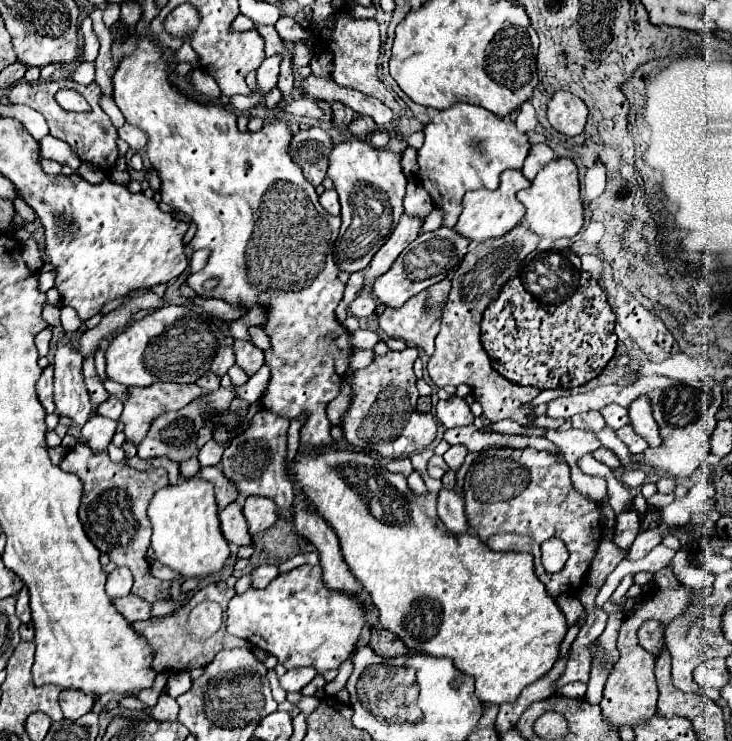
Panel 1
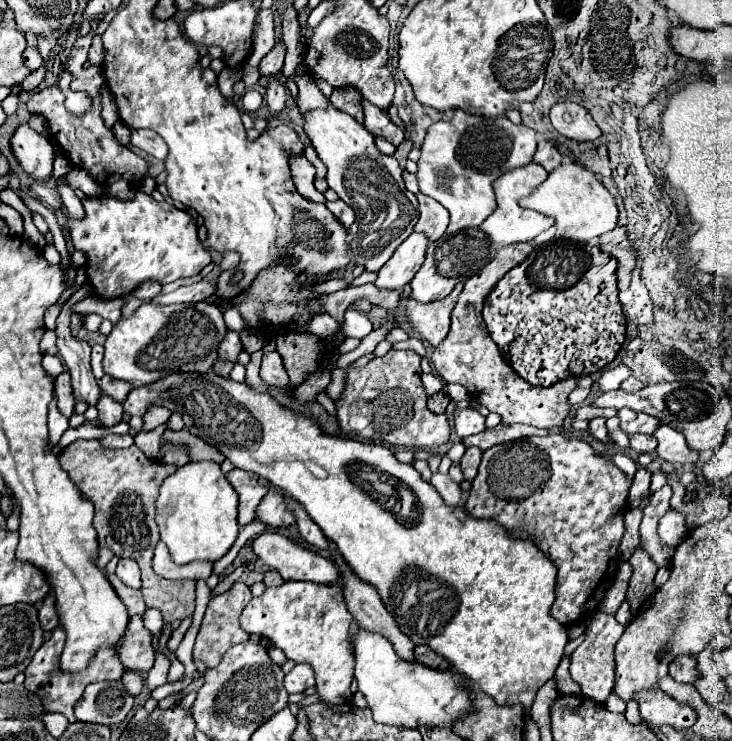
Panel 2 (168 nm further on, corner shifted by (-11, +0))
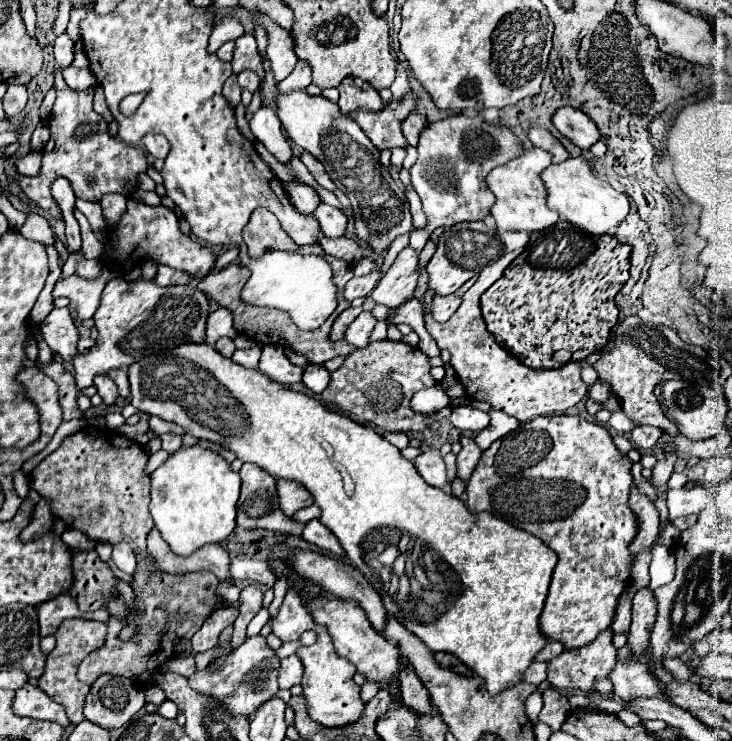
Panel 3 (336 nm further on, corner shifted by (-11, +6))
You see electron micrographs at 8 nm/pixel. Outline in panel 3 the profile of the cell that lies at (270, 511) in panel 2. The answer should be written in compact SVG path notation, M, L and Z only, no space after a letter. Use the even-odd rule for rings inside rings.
M278 480L276 488L278 488L278 506L286 516L292 516L296 510L312 504L312 496L308 494L308 490L304 490L304 486L296 482Z

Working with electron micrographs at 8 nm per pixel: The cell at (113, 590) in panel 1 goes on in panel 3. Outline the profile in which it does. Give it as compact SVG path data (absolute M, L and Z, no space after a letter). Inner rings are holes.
M120 542L120 544L114 546L112 560L118 566L118 570L122 570L122 572L126 572L126 574L136 572L136 556L134 556L132 548L126 542Z

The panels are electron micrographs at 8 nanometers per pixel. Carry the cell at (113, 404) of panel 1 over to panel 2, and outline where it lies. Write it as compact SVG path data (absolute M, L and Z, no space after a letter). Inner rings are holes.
M186 372L186 374L168 374L152 384L146 386L138 386L132 388L126 402L124 402L124 412L128 412L130 416L144 416L148 406L166 406L170 412L178 412L184 420L184 426L190 434L202 438L204 442L212 444L214 448L218 448L236 468L254 472L256 476L268 480L272 486L278 486L280 490L284 490L284 494L292 496L294 500L298 500L304 510L308 512L308 516L322 528L322 532L326 534L328 540L332 540L336 544L336 550L342 554L344 562L348 564L348 568L364 582L372 584L384 606L388 608L388 612L394 616L396 624L400 626L400 630L414 640L414 644L426 644L430 646L434 652L438 652L440 656L444 656L454 670L466 674L482 692L486 692L490 698L494 698L496 704L500 706L510 706L510 704L522 704L526 710L532 706L536 692L555 675L558 668L558 662L562 658L564 646L568 644L568 634L566 628L554 620L550 616L550 606L554 602L554 586L556 586L556 566L554 562L532 542L532 540L522 540L522 538L512 538L510 532L494 522L494 520L484 520L484 518L472 518L470 514L466 514L464 518L464 510L462 508L448 508L444 504L444 500L440 500L440 494L434 492L432 484L424 482L420 478L420 474L414 470L412 464L402 464L394 458L392 450L382 446L382 444L364 444L352 438L340 438L340 436L332 436L320 430L320 426L294 410L284 408L282 404L278 404L268 392L256 392L254 388L250 388L246 382L234 382L232 378L224 378L224 376L216 376L214 372L206 372L204 376L200 376L198 372Z

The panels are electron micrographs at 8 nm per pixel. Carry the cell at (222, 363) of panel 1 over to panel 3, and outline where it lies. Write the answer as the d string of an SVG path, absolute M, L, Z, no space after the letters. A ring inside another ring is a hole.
M218 308L218 310L214 310L212 314L210 314L210 318L208 318L208 336L206 336L206 344L208 346L214 346L216 344L216 340L220 340L220 338L236 338L238 336L238 332L236 332L236 328L232 326L232 314L230 314L230 310L226 310L226 308Z

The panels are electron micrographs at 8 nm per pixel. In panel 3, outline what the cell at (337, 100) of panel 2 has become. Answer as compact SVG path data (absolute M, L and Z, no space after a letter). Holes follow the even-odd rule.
M344 78L344 82L338 86L338 90L340 90L338 106L344 116L348 116L350 112L360 110L360 108L366 108L372 112L380 112L384 108L380 94L368 82L364 82L360 78Z

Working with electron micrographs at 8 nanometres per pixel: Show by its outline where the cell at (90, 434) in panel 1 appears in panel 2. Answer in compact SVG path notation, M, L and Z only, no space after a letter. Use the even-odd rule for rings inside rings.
M108 394L100 396L100 402L96 402L98 408L98 420L102 426L114 426L122 420L122 404L112 400Z

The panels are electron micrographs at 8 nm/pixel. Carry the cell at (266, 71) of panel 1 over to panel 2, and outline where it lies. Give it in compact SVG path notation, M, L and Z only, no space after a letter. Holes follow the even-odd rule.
M270 82L268 90L266 90L266 102L268 102L268 110L270 114L276 118L280 114L280 110L284 108L286 102L286 86L280 82Z

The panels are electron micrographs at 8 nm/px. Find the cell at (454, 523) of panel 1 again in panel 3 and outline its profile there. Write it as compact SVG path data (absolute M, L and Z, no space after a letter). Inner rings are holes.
M430 450L430 452L422 452L416 460L414 460L418 474L426 480L426 484L434 486L434 488L446 488L448 486L448 478L446 478L446 466L444 460L440 456L440 450Z

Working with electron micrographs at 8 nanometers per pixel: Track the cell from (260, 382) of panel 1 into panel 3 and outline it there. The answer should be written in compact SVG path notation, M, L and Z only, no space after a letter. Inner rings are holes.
M252 344L250 348L246 350L236 350L232 360L244 368L256 368L258 366L258 360L260 360L260 354L262 354L262 346L260 344Z

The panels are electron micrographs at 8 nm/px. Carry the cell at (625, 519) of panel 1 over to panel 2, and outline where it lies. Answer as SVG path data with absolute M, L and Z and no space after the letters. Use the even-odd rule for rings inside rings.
M640 546L632 554L630 564L634 568L634 574L630 578L626 598L630 602L632 614L636 614L636 612L644 612L644 608L652 606L652 600L654 600L654 594L656 594L654 576L658 572L658 566L654 564L654 560Z

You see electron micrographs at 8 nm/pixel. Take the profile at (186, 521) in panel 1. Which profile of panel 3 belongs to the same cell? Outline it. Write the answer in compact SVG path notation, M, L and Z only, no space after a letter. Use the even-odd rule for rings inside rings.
M182 446L152 472L150 514L170 550L180 556L190 556L206 544L224 542L232 534L238 496L240 476L222 456L200 446Z

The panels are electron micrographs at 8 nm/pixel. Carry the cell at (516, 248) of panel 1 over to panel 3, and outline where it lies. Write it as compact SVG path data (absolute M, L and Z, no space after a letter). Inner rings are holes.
M522 248L504 254L502 258L498 258L490 266L484 266L484 270L480 270L480 274L478 274L478 280L474 282L474 286L470 290L466 290L466 294L462 296L460 308L454 312L454 316L448 322L438 324L432 320L429 312L432 298L435 295L432 290L427 290L423 302L426 330L438 342L440 350L448 350L452 354L450 364L456 370L456 374L460 376L458 380L466 388L466 394L474 400L486 400L492 404L494 410L502 410L502 412L518 418L520 422L526 422L526 420L534 420L536 416L562 414L564 408L576 406L586 396L588 386L580 378L582 366L578 362L568 362L556 370L526 368L510 352L506 352L502 346L498 346L494 336L488 332L486 322L482 318L482 310L480 310L480 296L484 290L488 290L502 276L506 266L520 252L522 252Z

